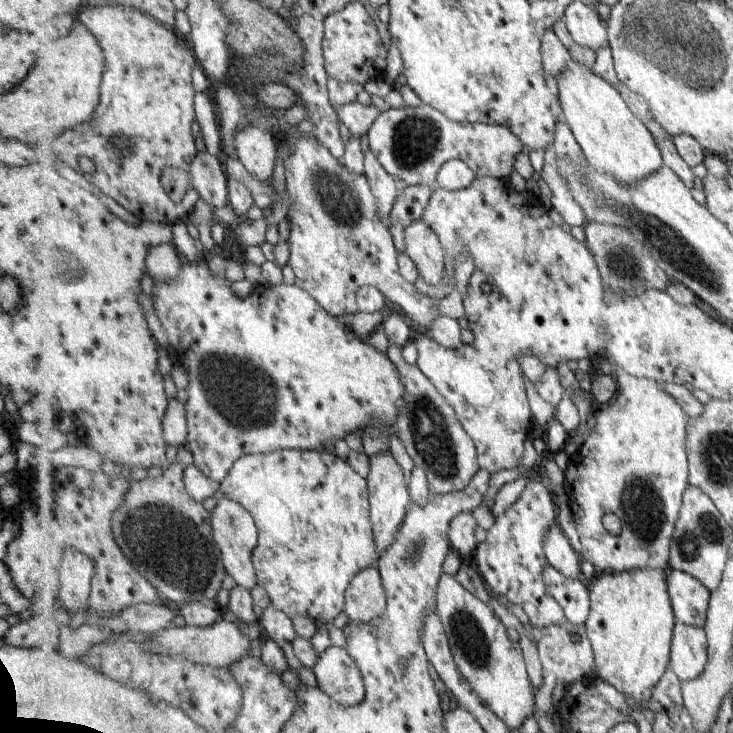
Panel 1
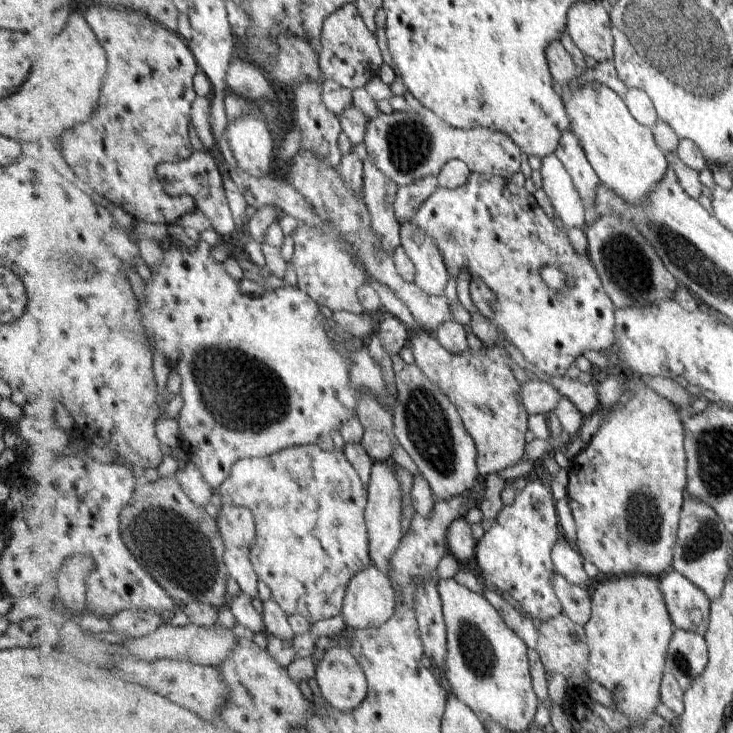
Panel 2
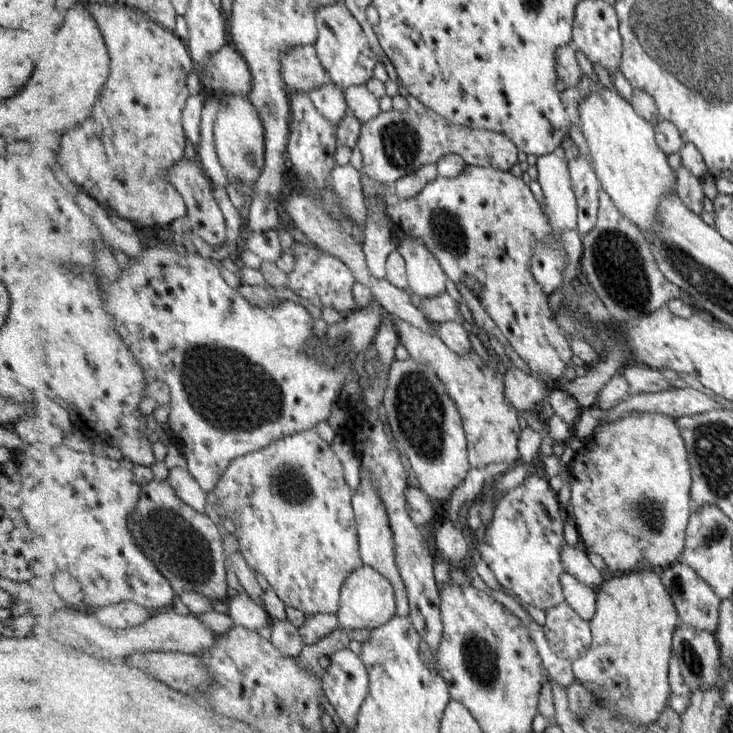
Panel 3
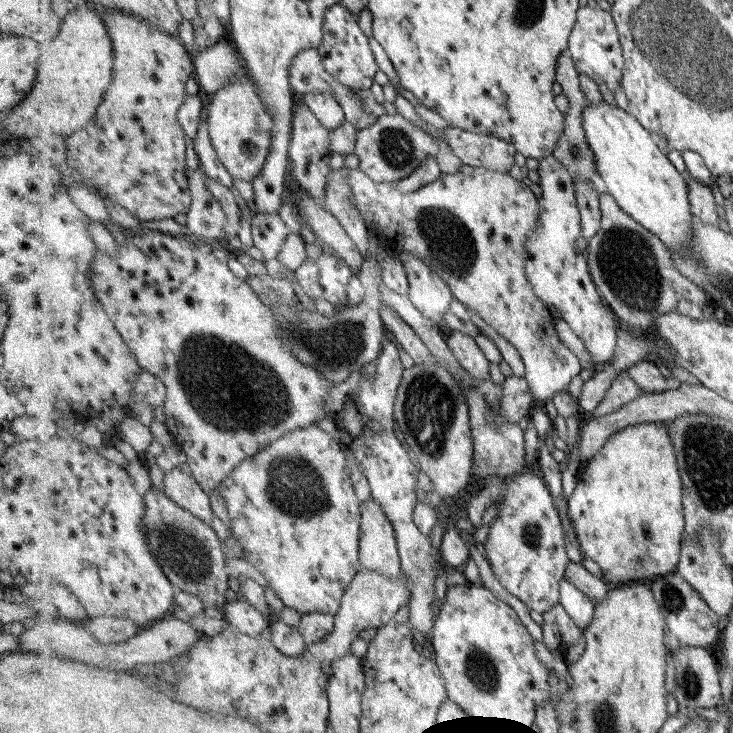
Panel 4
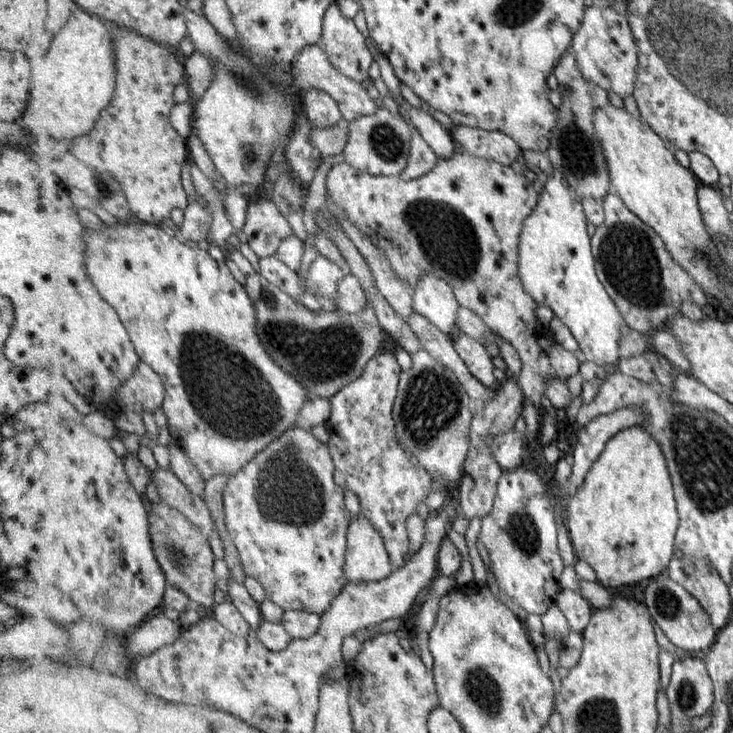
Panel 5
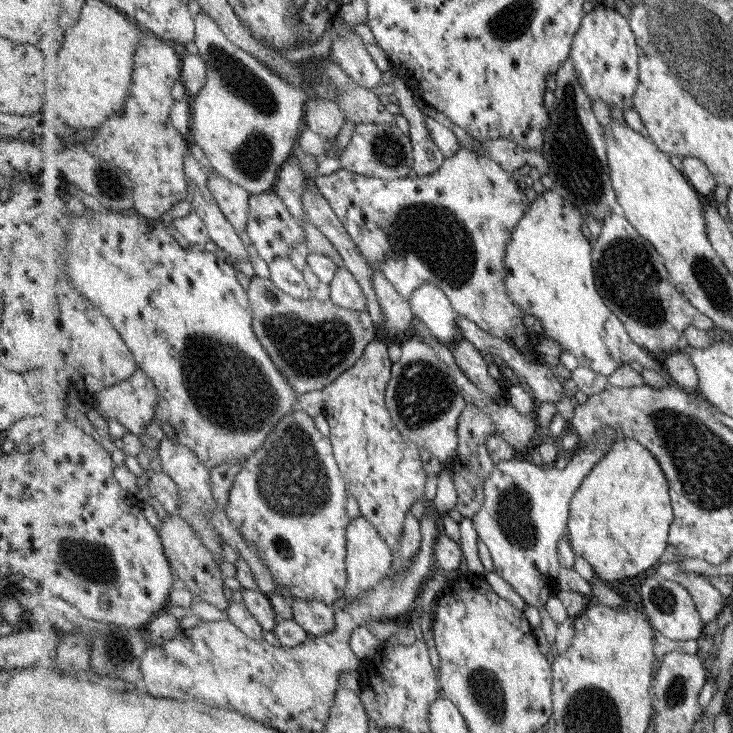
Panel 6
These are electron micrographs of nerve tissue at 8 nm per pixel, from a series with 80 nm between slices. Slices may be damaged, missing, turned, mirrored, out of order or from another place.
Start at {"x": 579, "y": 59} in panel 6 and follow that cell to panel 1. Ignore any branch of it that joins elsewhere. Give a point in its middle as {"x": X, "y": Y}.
{"x": 587, "y": 28}

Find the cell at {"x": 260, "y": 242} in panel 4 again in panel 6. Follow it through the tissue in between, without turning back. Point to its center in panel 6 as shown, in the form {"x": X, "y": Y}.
{"x": 273, "y": 230}

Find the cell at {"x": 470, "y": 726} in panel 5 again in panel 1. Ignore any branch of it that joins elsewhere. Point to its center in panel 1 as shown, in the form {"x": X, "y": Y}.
{"x": 493, "y": 664}

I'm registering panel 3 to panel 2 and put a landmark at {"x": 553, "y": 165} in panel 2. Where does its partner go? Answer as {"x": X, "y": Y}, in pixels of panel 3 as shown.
{"x": 551, "y": 162}

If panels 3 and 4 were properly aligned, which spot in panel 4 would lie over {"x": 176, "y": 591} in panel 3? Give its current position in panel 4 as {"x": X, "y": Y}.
{"x": 177, "y": 598}

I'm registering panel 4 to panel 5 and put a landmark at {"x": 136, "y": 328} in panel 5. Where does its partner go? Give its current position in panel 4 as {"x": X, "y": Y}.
{"x": 129, "y": 334}

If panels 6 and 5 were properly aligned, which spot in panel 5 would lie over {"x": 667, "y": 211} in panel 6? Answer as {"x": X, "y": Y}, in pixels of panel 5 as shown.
{"x": 668, "y": 199}

